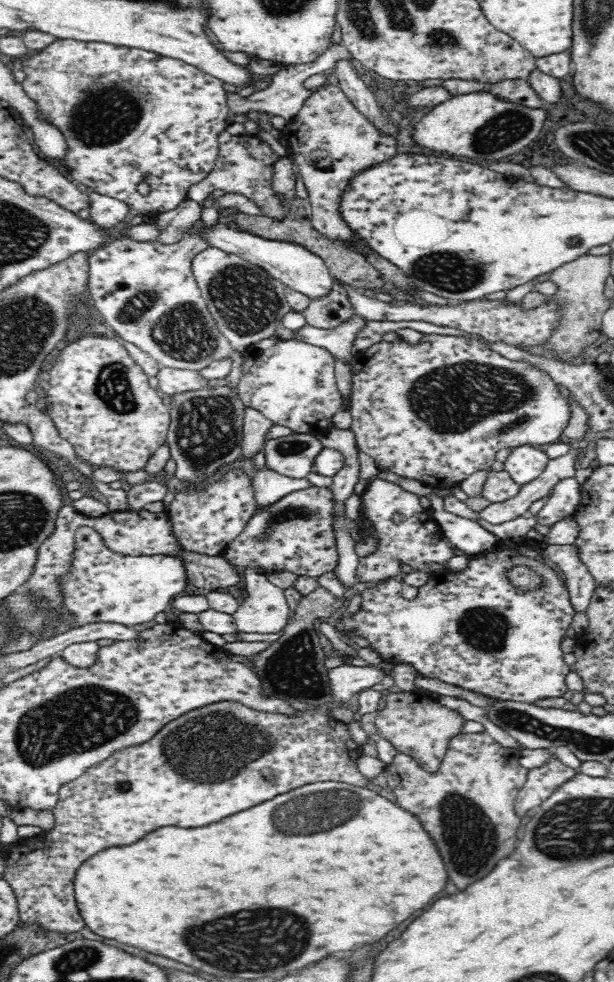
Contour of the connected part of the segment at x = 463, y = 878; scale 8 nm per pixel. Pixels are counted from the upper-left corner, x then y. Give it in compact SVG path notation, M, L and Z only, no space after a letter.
M481 731L456 734L435 771L425 771L414 757L404 753L398 753L385 766L388 789L396 795L400 807L424 818L424 826L432 830L432 838L436 838L436 846L440 846L440 858L444 858L444 866L448 866L448 876L460 890L484 878L496 862L514 848L516 830L521 821L515 814L515 800L529 772L518 760L519 749L505 748L486 731Z

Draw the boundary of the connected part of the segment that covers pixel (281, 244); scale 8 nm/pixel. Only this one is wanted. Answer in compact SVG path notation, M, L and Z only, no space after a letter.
M201 222L188 225L183 234L200 233L206 239L208 246L218 248L228 254L235 254L250 264L264 268L270 276L281 281L286 287L300 291L310 299L324 298L331 292L334 278L322 261L322 257L308 250L304 244L269 239L250 233L240 227L234 228L232 224L216 224L216 226L201 226Z

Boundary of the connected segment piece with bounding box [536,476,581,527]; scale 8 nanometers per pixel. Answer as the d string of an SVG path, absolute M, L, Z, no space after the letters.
M573 476L555 483L552 488L552 496L545 501L536 517L537 522L549 527L554 522L558 522L564 516L574 512L581 501L580 488L580 484Z

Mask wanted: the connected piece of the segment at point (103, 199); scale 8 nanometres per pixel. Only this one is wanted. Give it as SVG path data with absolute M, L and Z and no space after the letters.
M90 191L87 193L91 200L90 217L102 227L114 227L120 224L129 214L130 207L116 198Z

